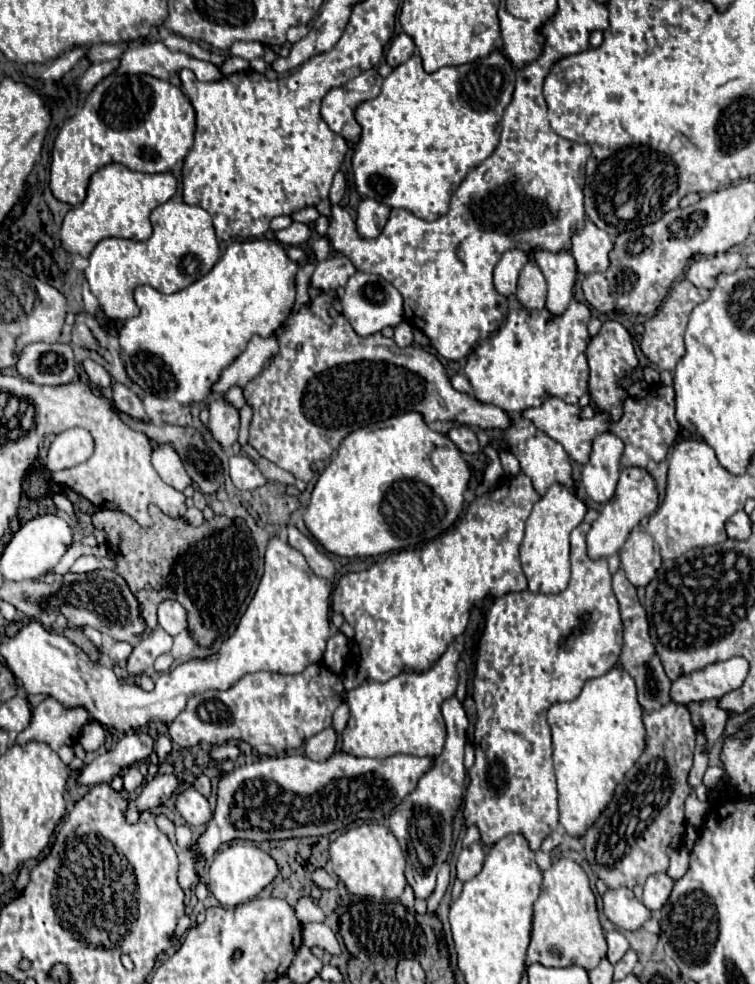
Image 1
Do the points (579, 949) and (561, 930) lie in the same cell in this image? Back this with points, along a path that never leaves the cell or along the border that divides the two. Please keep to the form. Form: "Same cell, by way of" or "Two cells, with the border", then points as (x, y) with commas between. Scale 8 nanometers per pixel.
Same cell, by way of (567, 942)

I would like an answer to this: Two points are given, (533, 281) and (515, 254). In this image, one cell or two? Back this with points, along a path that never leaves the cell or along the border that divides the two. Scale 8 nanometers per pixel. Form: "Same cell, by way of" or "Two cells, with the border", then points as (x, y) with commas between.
Two cells, with the border (513, 298), (513, 295), (516, 292), (519, 274), (521, 273), (521, 270), (525, 267), (525, 264), (527, 264), (527, 262), (529, 262), (530, 259)

